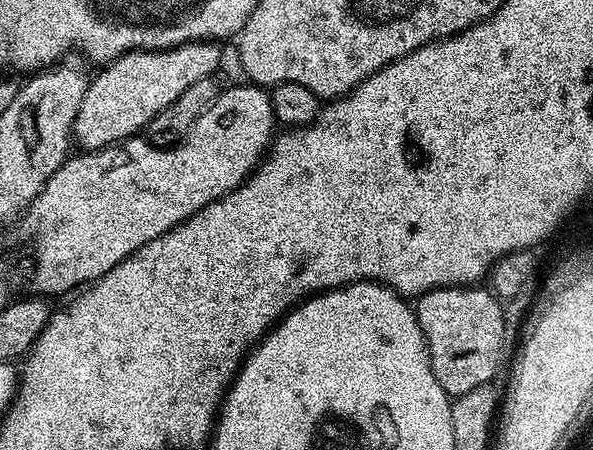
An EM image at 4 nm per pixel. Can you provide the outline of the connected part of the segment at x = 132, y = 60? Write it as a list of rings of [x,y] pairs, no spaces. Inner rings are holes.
[[[214,41],[186,42],[168,50],[134,50],[122,54],[114,62],[108,62],[102,67],[99,75],[92,77],[87,84],[85,100],[81,100],[81,112],[77,112],[75,121],[74,141],[79,142],[84,151],[103,150],[113,146],[116,142],[123,142],[126,138],[134,138],[140,132],[146,131],[147,125],[156,118],[185,88],[197,84],[197,80],[212,77],[215,69],[223,62],[223,54],[218,50]]]

